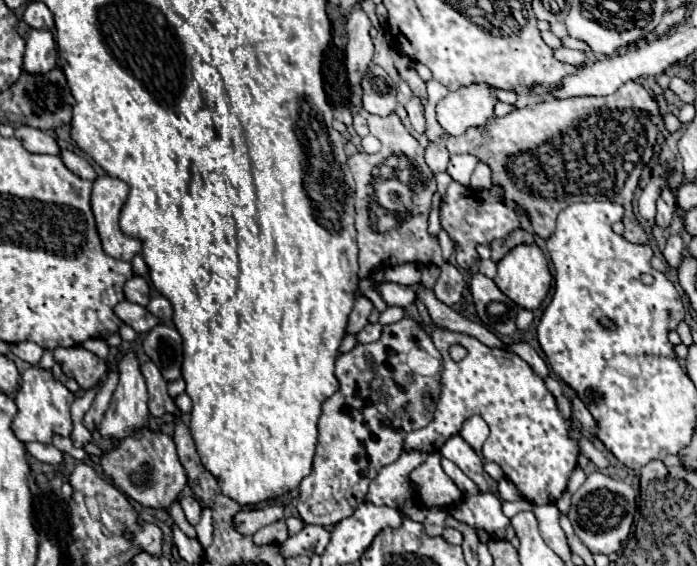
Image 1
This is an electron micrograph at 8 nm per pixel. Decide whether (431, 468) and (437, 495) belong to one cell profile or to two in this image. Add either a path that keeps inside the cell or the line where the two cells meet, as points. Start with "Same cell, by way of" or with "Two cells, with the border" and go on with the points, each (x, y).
Same cell, by way of (437, 478)

